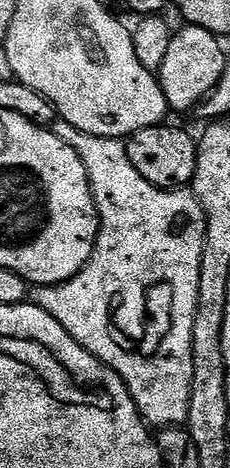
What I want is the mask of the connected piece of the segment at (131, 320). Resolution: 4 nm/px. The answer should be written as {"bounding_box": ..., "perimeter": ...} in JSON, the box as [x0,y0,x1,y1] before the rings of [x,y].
{"bounding_box":[28,119,206,427],"perimeter":[[[61,119],[55,120],[52,131],[60,139],[64,139],[64,143],[68,143],[68,147],[72,147],[72,151],[76,151],[76,155],[80,155],[80,159],[88,171],[88,179],[98,212],[98,238],[88,263],[76,276],[59,285],[33,286],[28,293],[29,300],[33,304],[39,305],[44,311],[48,311],[48,315],[52,315],[52,319],[56,319],[56,323],[60,323],[60,327],[64,327],[64,331],[68,331],[68,335],[72,335],[72,339],[76,339],[76,343],[80,343],[80,347],[84,347],[93,357],[100,359],[112,371],[116,371],[118,378],[130,389],[132,399],[140,411],[142,420],[147,425],[151,427],[185,426],[188,419],[190,388],[192,387],[192,319],[196,315],[196,299],[200,291],[200,259],[204,255],[204,243],[206,242],[204,211],[189,188],[161,189],[148,183],[148,179],[144,179],[144,175],[140,175],[140,171],[136,171],[136,167],[132,167],[132,159],[128,159],[126,154],[125,140],[117,137],[88,135],[84,131],[72,127],[72,123]]]}

